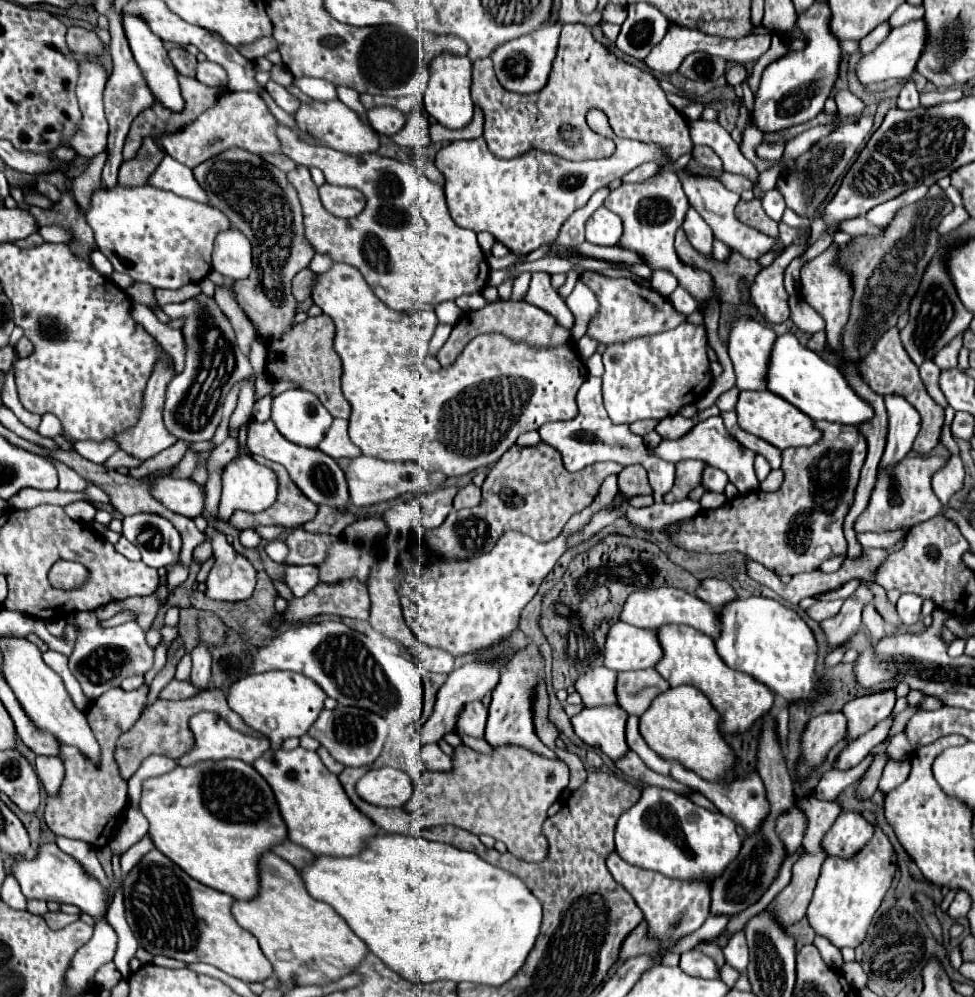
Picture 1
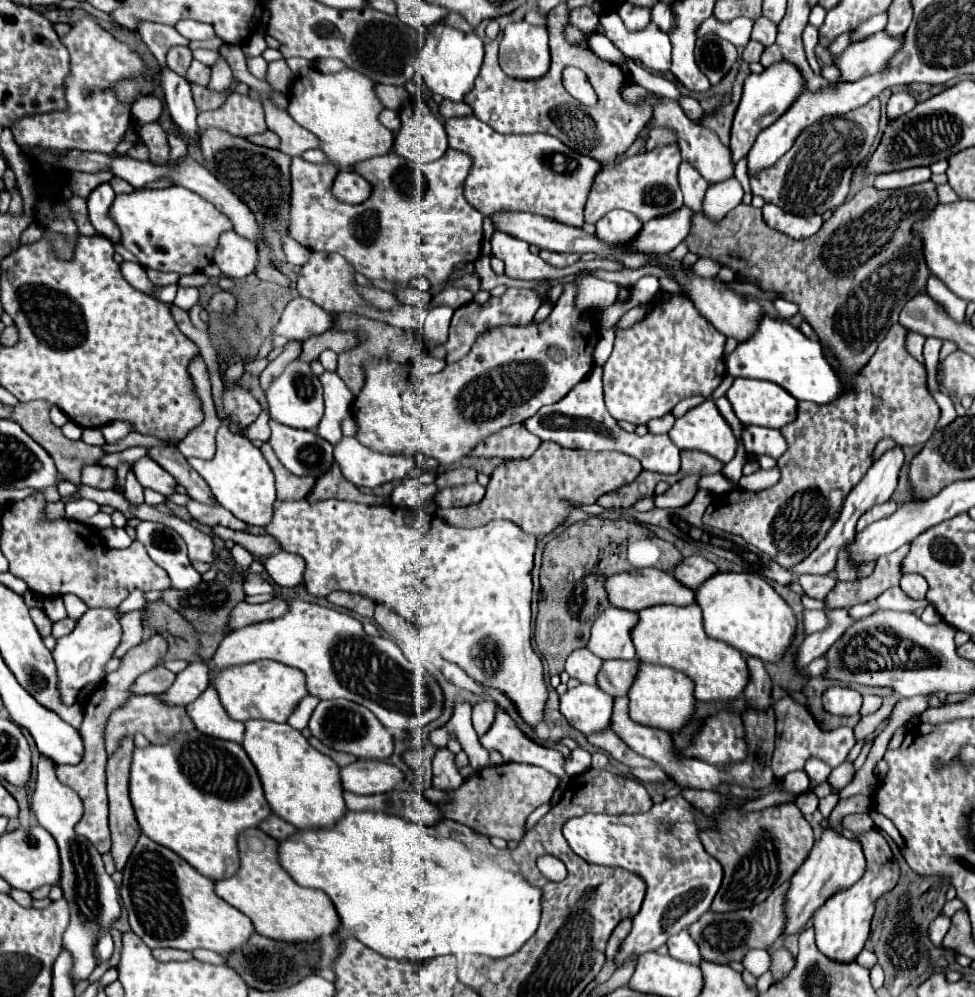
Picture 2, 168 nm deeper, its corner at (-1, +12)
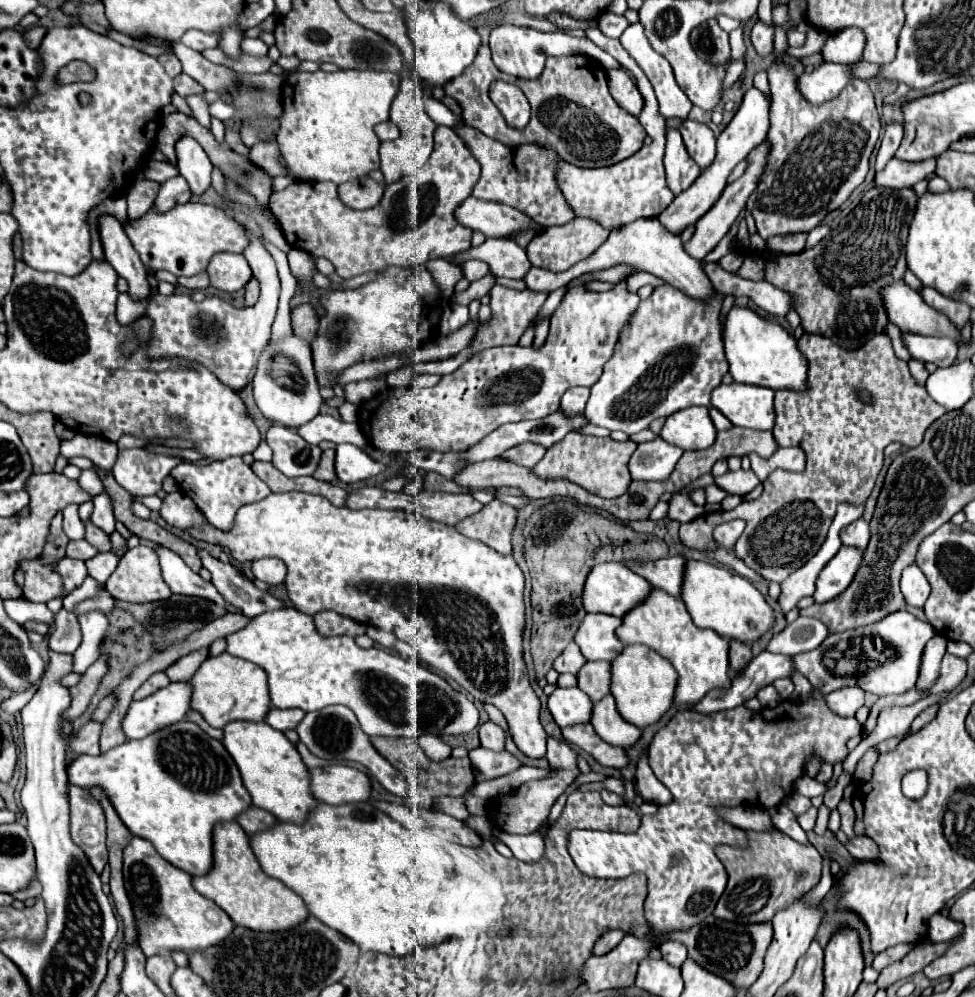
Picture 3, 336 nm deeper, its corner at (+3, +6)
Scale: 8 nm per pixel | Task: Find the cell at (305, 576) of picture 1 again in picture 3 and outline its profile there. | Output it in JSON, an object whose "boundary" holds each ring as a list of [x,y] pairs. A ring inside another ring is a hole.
{"boundary":[[[260,559],[252,563],[252,573],[268,585],[282,585],[286,579],[286,565],[280,559]]]}

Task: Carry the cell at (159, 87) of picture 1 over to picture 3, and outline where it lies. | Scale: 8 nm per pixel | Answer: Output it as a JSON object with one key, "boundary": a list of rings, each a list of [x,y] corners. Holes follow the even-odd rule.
{"boundary":[[[182,135],[176,141],[176,155],[178,155],[178,171],[188,181],[192,193],[200,195],[210,185],[212,163],[200,143],[194,141],[190,135]]]}

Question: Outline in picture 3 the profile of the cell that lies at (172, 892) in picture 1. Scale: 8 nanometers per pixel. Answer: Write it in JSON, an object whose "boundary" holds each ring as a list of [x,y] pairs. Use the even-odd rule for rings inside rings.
{"boundary":[[[134,837],[124,849],[124,885],[134,909],[138,943],[146,957],[160,951],[186,951],[208,949],[224,941],[234,931],[234,921],[210,899],[202,897],[192,887],[192,877],[162,859],[150,841]]]}

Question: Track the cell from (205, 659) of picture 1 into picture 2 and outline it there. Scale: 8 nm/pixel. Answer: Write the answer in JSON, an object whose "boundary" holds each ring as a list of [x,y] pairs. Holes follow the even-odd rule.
{"boundary":[[[194,661],[190,663],[184,671],[180,671],[176,675],[176,681],[172,683],[172,687],[164,693],[160,693],[160,701],[178,707],[186,707],[188,703],[192,703],[200,693],[206,691],[210,683],[208,677],[208,663],[206,661]]]}

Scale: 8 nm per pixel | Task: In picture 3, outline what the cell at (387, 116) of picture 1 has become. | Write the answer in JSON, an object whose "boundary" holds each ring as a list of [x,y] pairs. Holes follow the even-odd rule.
{"boundary":[[[384,121],[384,123],[378,123],[376,125],[376,135],[380,137],[380,141],[392,141],[400,133],[398,133],[398,127],[392,121]]]}

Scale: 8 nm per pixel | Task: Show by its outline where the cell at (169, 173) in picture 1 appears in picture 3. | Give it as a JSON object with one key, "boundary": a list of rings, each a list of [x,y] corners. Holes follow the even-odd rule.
{"boundary":[[[242,225],[242,229],[248,237],[248,247],[242,255],[250,263],[254,277],[260,281],[260,299],[256,305],[246,307],[246,311],[226,311],[226,301],[218,297],[206,297],[202,303],[194,303],[188,295],[156,295],[146,311],[154,331],[148,349],[150,357],[156,359],[168,355],[202,363],[234,391],[248,385],[256,373],[258,359],[270,341],[270,329],[280,297],[280,279],[272,255],[248,227]]]}

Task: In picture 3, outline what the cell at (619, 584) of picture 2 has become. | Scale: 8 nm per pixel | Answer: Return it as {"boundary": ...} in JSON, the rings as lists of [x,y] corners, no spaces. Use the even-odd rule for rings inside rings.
{"boundary":[[[602,563],[592,569],[588,581],[584,585],[584,607],[588,613],[606,613],[614,617],[624,617],[636,605],[640,605],[652,593],[652,585],[640,577],[638,573],[630,571],[626,565],[616,563]]]}

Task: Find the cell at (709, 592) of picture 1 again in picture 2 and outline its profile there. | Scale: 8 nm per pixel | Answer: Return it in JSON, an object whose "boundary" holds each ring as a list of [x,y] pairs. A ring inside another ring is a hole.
{"boundary":[[[690,555],[684,557],[680,561],[680,565],[676,565],[674,569],[674,577],[686,585],[688,589],[698,589],[708,577],[712,577],[716,573],[716,565],[708,559],[704,559],[702,555]]]}

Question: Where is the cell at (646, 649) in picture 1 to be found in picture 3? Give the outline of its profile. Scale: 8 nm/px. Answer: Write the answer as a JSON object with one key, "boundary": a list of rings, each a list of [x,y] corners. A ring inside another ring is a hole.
{"boundary":[[[590,613],[584,617],[574,641],[588,661],[614,661],[624,651],[622,641],[614,633],[620,625],[620,617]]]}

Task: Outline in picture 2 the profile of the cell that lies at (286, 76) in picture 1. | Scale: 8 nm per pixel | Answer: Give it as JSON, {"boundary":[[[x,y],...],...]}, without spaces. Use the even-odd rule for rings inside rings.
{"boundary":[[[280,59],[280,61],[272,61],[272,63],[268,63],[268,71],[266,71],[266,81],[270,83],[270,87],[272,89],[276,89],[276,91],[288,91],[288,87],[290,87],[290,83],[292,83],[292,71],[288,69],[288,65],[286,65],[286,61],[284,59]]]}

